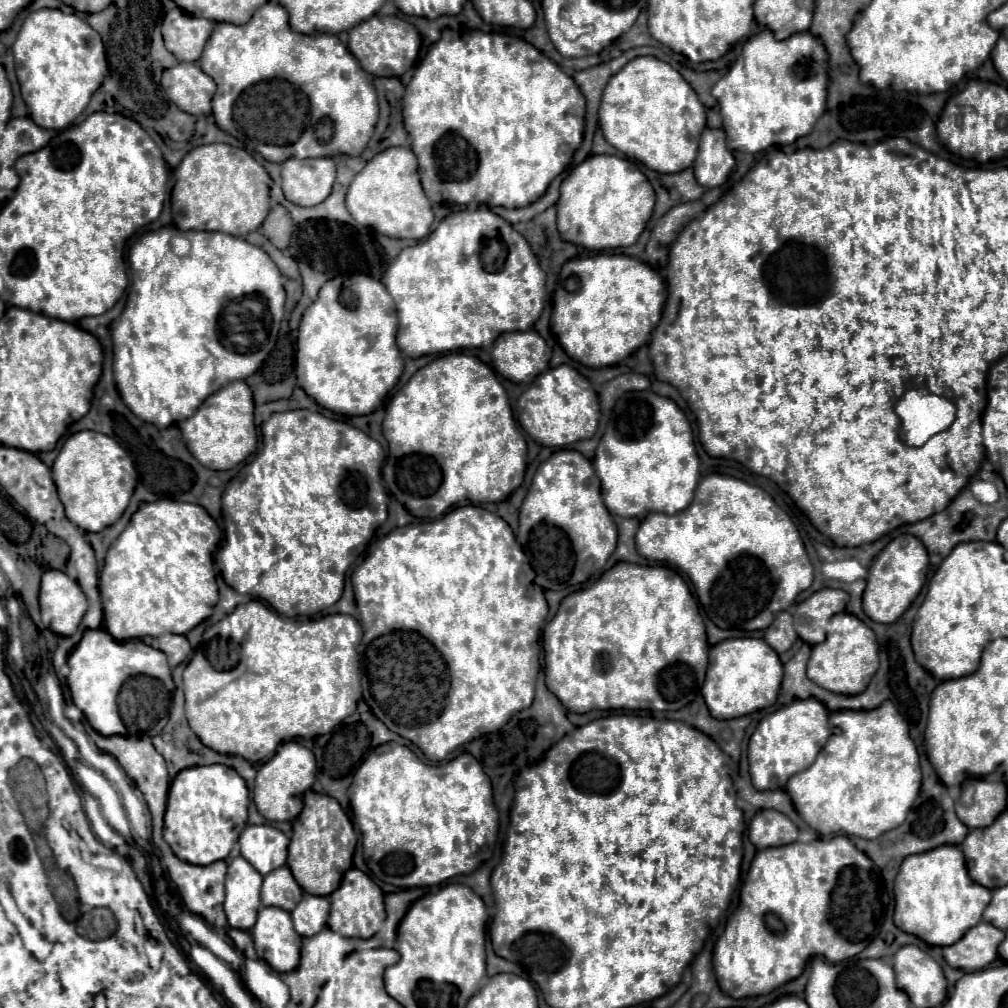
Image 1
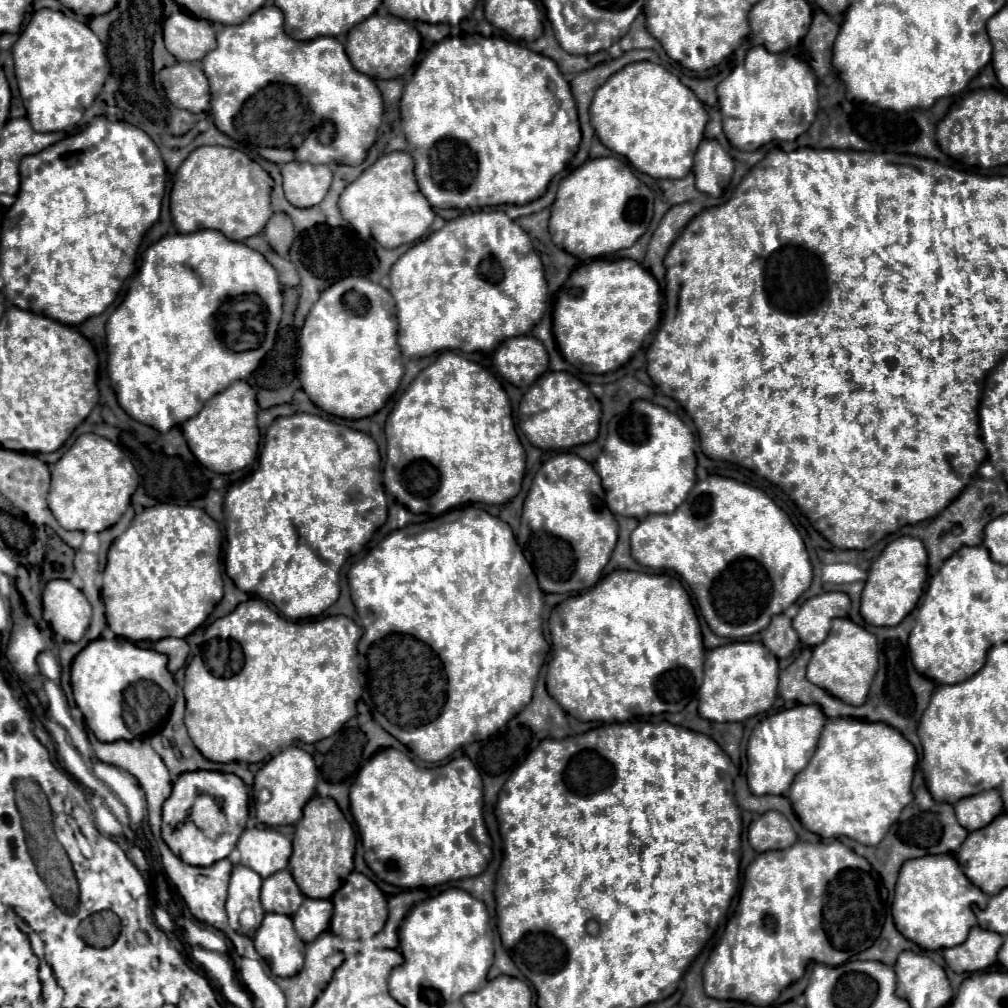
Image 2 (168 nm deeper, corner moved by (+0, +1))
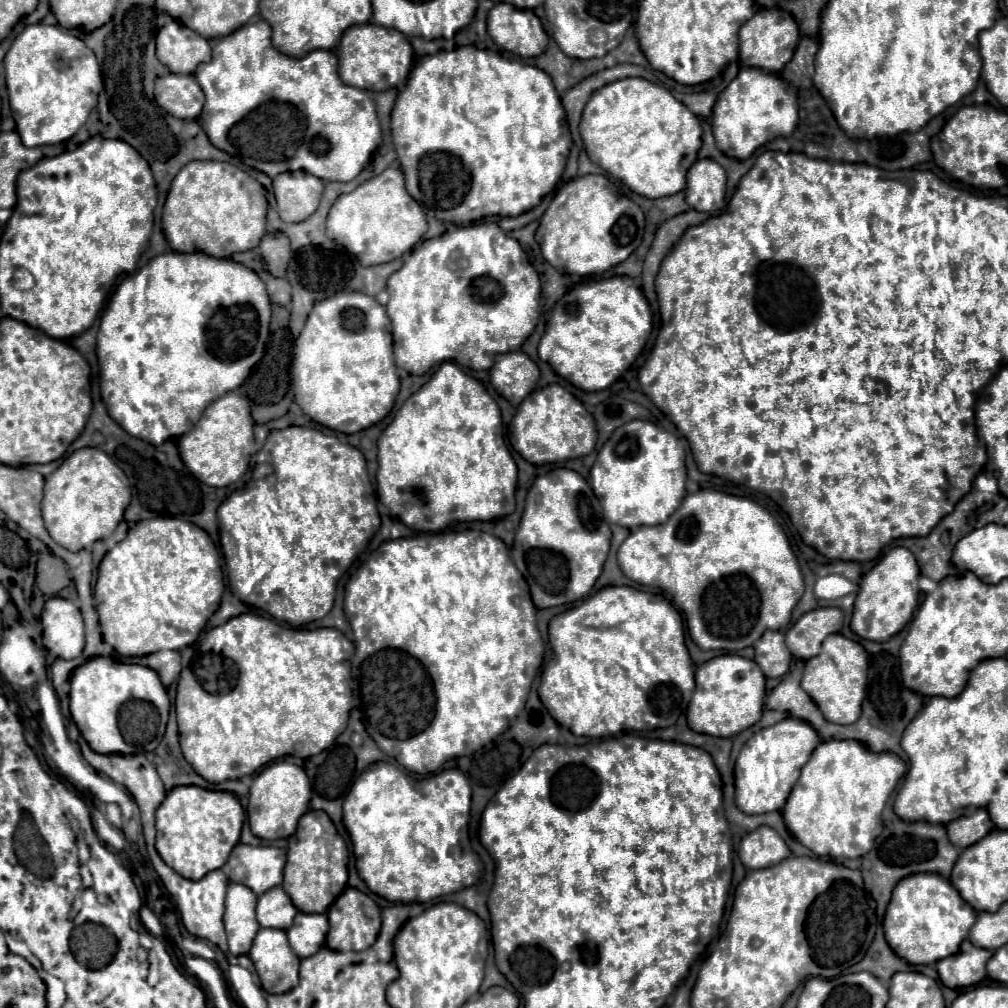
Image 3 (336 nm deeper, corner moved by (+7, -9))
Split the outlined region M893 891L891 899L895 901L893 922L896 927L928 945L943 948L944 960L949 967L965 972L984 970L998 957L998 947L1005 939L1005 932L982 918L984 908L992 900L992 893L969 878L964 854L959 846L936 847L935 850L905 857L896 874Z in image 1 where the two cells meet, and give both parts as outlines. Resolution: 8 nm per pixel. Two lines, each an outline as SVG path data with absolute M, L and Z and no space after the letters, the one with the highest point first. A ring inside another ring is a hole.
M941 846L904 858L895 877L891 899L895 901L894 924L928 945L939 948L957 943L980 921L992 893L969 878L959 846Z
M980 921L957 943L943 947L944 960L949 967L965 972L984 970L998 957L998 947L1004 939L1004 931Z

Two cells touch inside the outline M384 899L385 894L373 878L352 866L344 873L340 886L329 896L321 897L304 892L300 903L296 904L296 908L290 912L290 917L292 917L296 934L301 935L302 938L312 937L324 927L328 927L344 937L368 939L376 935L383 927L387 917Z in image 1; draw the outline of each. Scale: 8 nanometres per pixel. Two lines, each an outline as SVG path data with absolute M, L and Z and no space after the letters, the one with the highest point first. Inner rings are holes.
M351 867L341 879L340 886L327 896L331 904L329 917L324 927L340 933L344 937L360 937L368 939L376 935L383 927L384 920L387 917L385 910L385 894L378 887L373 878L369 877L360 869Z
M304 892L300 903L290 912L296 934L304 938L322 931L327 924L330 909L331 904L327 897Z

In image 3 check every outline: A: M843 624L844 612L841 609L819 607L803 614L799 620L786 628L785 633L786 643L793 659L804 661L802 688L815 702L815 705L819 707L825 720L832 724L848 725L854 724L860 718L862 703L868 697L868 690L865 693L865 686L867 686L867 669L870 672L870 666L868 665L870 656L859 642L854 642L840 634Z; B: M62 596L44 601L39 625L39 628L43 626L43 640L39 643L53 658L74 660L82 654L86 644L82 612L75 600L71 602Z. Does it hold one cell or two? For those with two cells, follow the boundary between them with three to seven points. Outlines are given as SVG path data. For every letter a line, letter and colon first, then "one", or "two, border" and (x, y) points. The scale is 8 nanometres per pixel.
A: two, border (839, 633), (831, 633), (822, 642), (817, 653), (804, 661)
B: one

